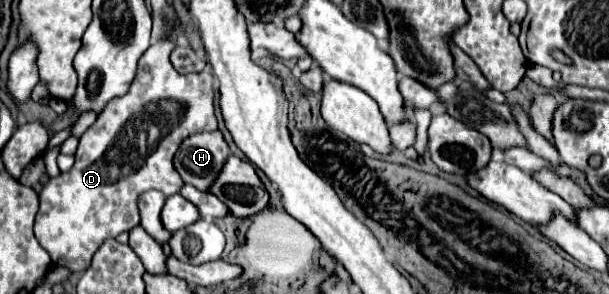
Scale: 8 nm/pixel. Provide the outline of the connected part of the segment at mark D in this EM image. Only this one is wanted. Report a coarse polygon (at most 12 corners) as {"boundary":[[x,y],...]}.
{"boundary":[[150,45],[124,97],[40,193],[34,235],[84,271],[184,185],[172,157],[216,131],[214,77]]}

